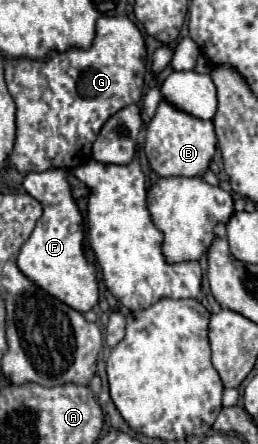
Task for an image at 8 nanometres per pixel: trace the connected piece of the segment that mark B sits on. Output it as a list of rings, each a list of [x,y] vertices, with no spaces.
[[[162,100],[156,108],[152,122],[146,128],[144,152],[150,168],[162,176],[202,176],[210,168],[210,160],[216,152],[216,132],[210,120],[198,120],[186,112],[176,110],[172,104]]]

